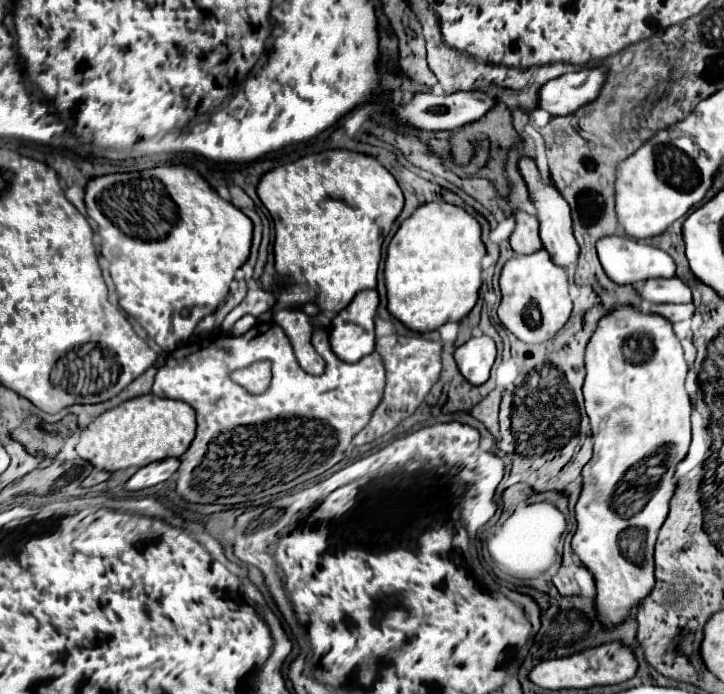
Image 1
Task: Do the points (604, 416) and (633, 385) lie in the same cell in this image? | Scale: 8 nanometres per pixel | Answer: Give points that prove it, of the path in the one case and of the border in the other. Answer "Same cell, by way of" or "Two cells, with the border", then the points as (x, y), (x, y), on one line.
Same cell, by way of (622, 399)

